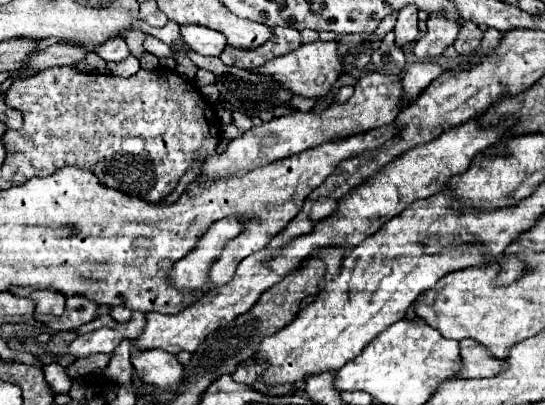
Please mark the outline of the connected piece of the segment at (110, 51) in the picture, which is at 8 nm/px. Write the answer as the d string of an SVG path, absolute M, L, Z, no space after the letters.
M120 37L108 39L104 45L98 45L94 51L96 51L104 61L122 61L122 59L126 59L126 57L130 55L130 51L128 51L128 47L126 47L126 41L120 39Z

